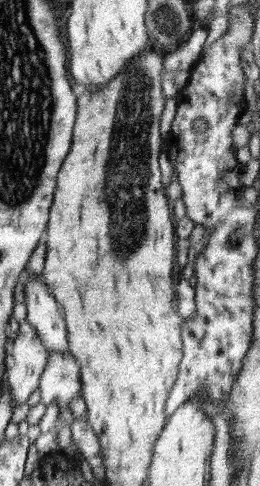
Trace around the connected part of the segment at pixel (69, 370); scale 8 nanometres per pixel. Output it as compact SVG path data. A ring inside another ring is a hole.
M49 352L46 370L42 372L39 382L41 401L48 405L51 402L59 407L67 405L77 395L81 394L80 365L69 352Z

